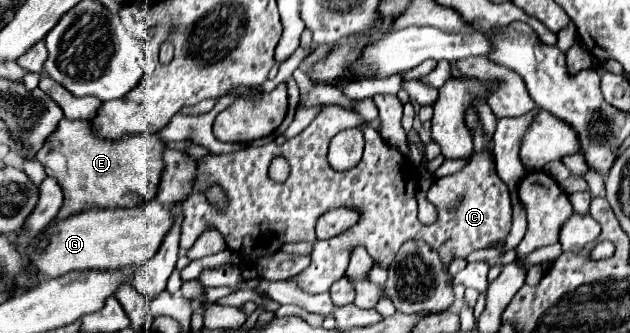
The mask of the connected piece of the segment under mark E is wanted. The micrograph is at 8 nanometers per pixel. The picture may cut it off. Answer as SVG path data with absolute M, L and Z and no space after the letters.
M62 118L34 158L42 162L46 174L54 176L66 192L64 208L56 216L56 220L60 220L90 206L132 208L142 204L144 198L152 200L164 168L162 150L164 144L154 134L126 136L124 140L100 140L100 136L92 132L88 120Z

